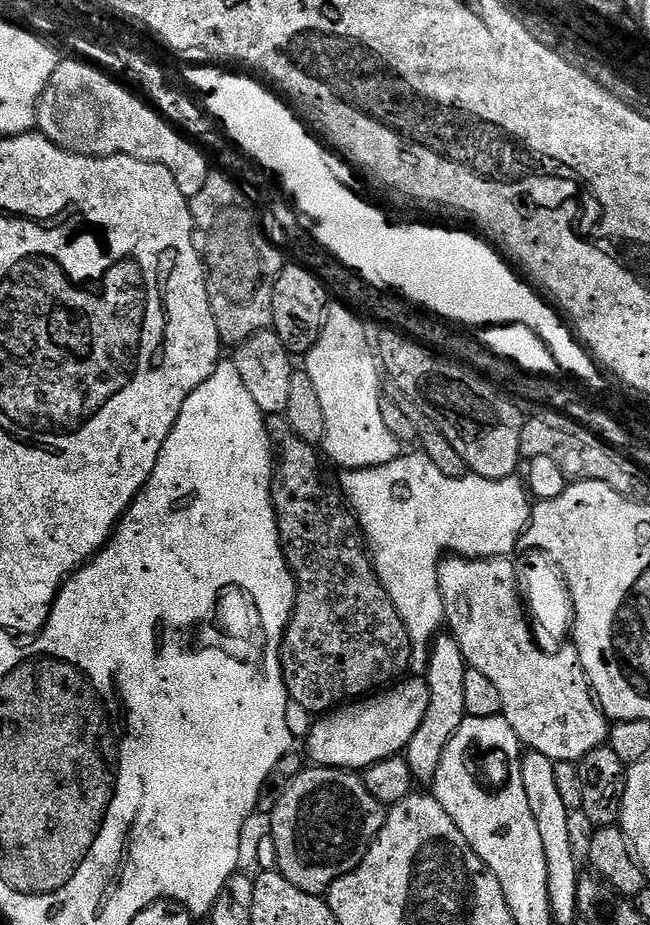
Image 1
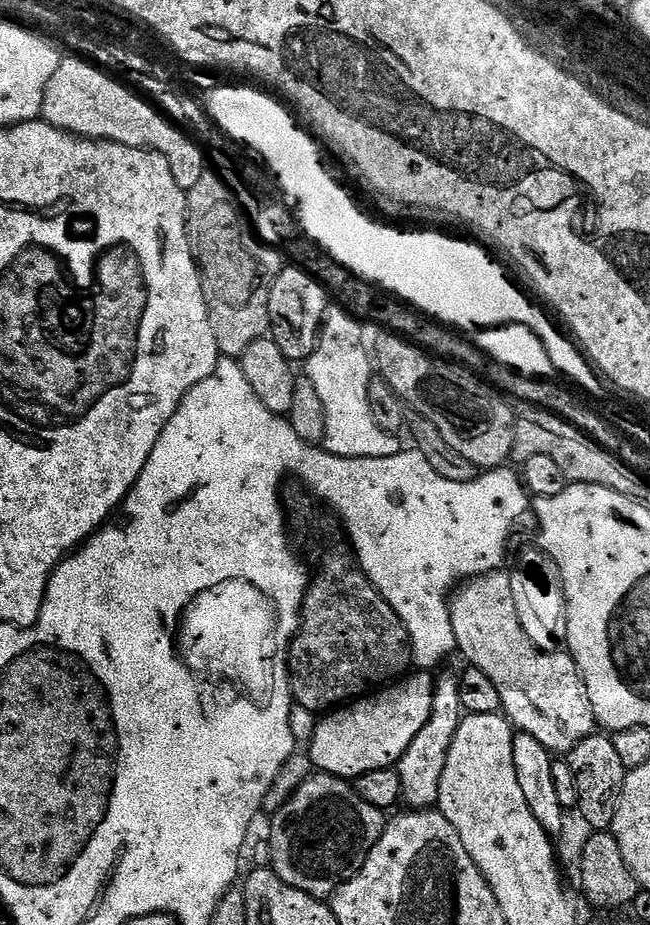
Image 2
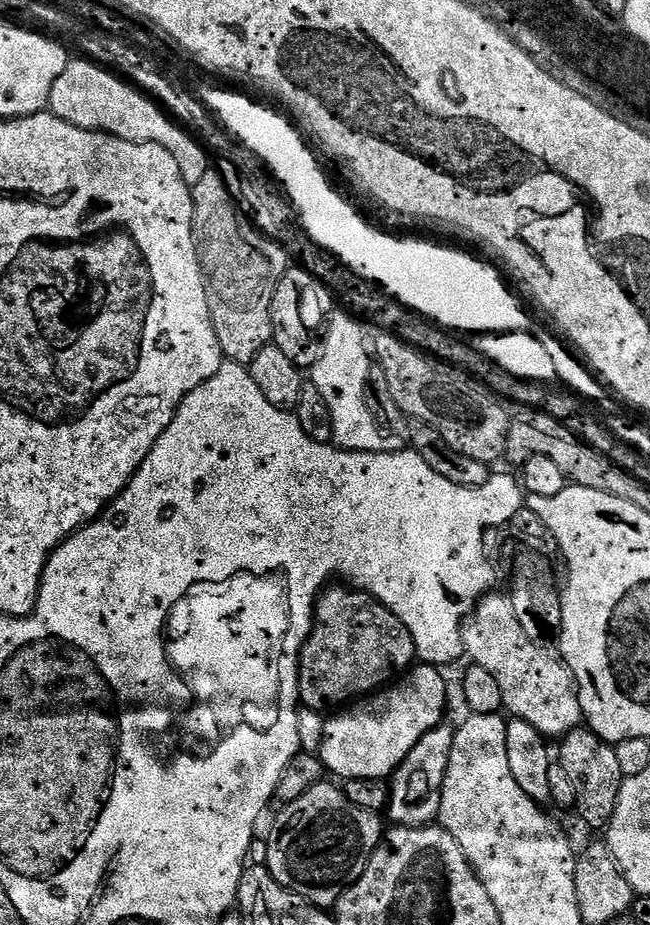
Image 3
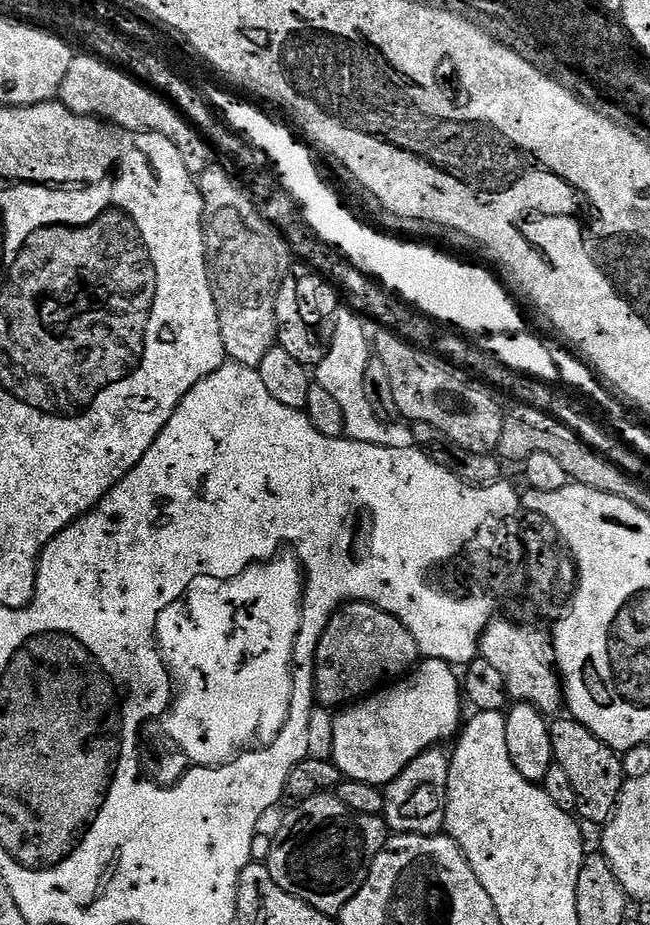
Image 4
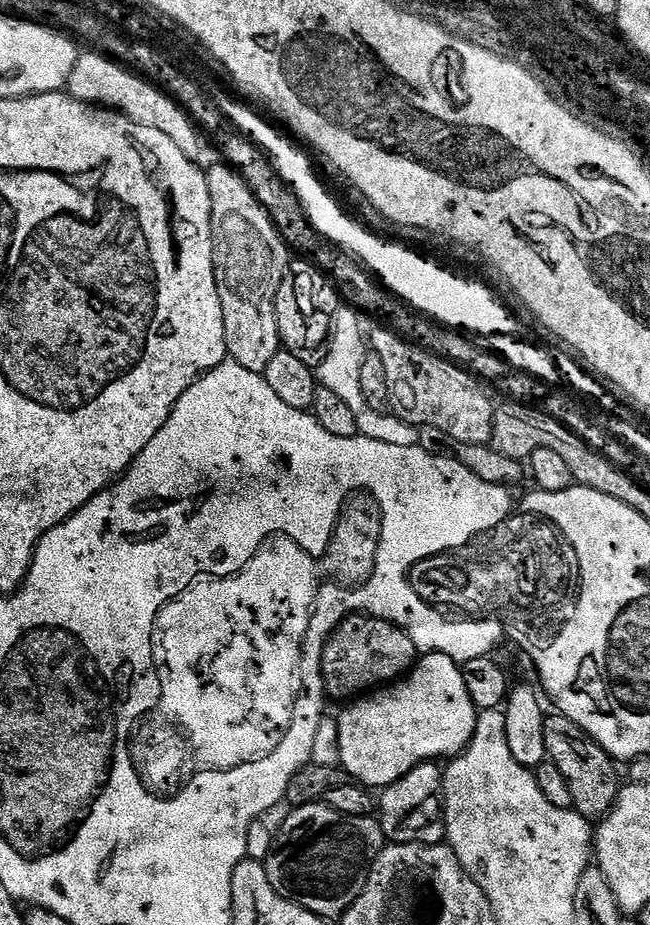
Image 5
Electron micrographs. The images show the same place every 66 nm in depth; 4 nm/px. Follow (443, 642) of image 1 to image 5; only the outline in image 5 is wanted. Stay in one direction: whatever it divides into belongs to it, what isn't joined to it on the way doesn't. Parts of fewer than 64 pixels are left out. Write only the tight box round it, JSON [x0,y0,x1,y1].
[378,762,445,844]

